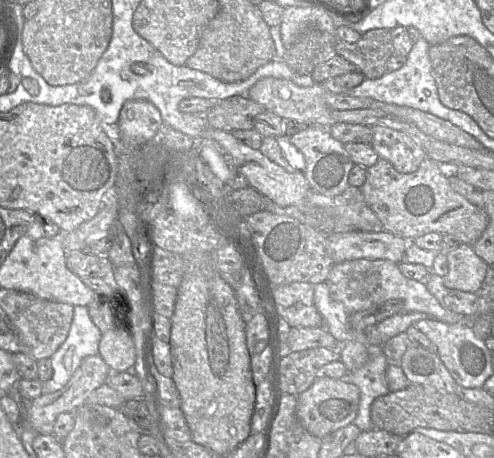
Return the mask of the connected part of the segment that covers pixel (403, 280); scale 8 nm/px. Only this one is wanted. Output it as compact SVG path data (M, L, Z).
M357 259L334 264L326 280L330 297L341 302L349 313L367 310L389 300L402 302L402 313L423 312L448 324L466 324L466 315L442 307L424 281L404 276L398 264L381 259Z

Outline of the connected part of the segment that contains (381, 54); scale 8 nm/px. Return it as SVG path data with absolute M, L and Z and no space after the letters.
M391 29L369 30L354 43L337 41L335 52L354 64L365 78L379 78L386 72L387 60L394 55Z

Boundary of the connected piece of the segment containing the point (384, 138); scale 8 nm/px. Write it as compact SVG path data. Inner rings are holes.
M373 125L370 145L380 159L389 161L396 171L407 174L417 170L427 157L424 148L411 136L383 126Z

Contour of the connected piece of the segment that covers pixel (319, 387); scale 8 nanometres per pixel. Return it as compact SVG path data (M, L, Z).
M316 378L313 384L297 396L296 415L302 426L313 436L324 436L353 423L357 416L360 391L343 379Z

